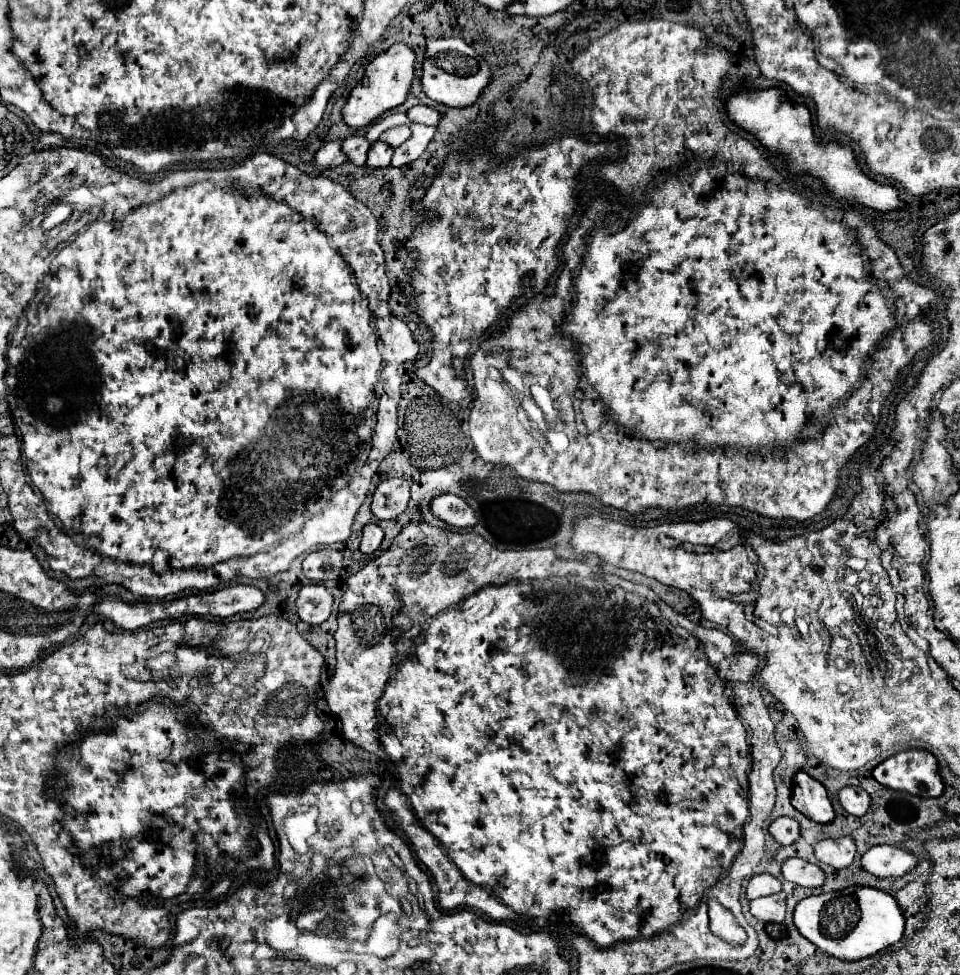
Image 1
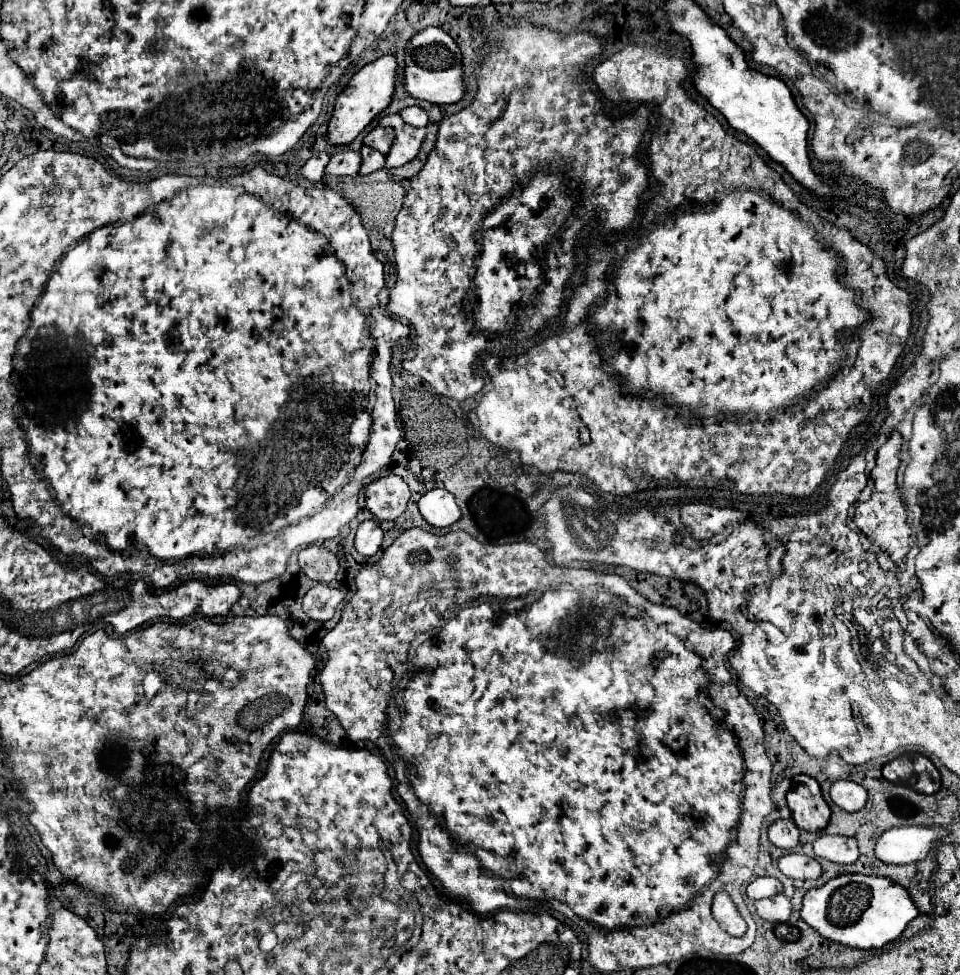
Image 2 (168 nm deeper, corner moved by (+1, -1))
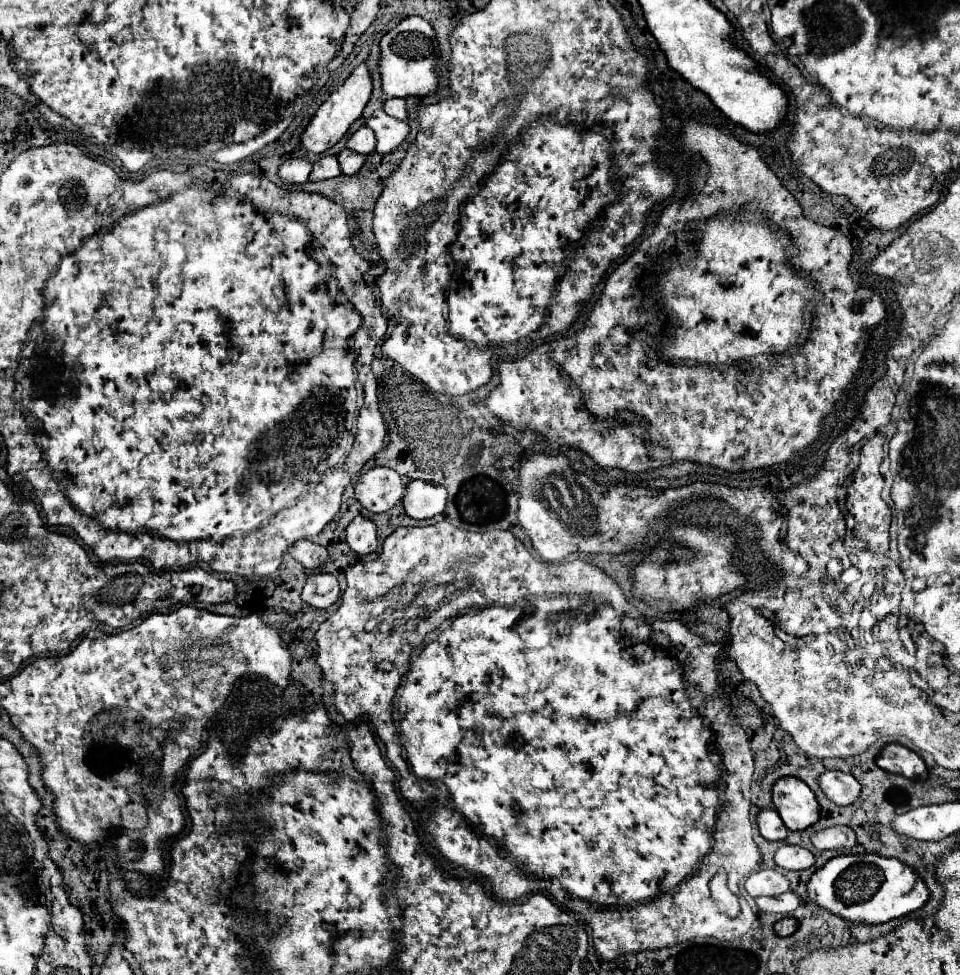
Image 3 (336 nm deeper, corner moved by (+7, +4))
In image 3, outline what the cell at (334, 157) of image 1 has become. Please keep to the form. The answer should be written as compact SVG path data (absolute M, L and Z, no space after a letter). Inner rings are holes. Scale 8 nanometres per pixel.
M287 159L279 167L279 177L289 185L305 183L309 179L309 173L311 173L311 163L307 159Z

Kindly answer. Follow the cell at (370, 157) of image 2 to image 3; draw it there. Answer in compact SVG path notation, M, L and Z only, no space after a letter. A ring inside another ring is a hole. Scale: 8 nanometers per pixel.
M343 149L341 153L337 153L337 161L339 161L339 167L341 167L341 173L343 175L353 175L361 169L363 161L367 157L365 155L359 155L359 153L353 153L351 149Z

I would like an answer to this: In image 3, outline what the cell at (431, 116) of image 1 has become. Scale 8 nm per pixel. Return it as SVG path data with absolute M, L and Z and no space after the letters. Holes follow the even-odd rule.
M387 99L385 101L385 113L395 117L395 119L407 119L407 109L405 109L405 99Z

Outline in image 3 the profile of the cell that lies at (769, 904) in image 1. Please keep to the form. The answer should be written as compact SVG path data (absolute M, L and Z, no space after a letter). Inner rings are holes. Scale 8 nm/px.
M787 891L777 897L757 897L755 903L765 913L791 913L799 907L801 901L793 891Z

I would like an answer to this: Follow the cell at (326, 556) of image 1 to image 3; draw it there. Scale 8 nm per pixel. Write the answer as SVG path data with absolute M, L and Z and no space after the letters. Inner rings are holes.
M309 539L293 543L287 551L293 559L297 559L307 569L319 569L327 561L327 549Z

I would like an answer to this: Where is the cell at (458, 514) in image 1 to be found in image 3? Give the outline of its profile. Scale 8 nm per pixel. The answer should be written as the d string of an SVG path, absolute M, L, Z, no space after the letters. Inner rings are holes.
M409 481L405 485L403 507L411 519L429 519L445 509L447 491L441 485L425 481Z

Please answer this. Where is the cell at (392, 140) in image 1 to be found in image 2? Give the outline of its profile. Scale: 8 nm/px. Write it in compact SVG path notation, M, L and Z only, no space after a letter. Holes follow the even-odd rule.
M377 126L375 130L371 130L367 136L365 136L365 144L379 150L381 154L387 154L393 146L393 140L395 140L395 130L391 128L381 128Z

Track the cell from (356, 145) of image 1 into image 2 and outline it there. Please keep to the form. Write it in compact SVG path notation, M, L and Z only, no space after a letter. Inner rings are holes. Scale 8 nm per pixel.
M341 150L331 156L325 174L327 176L345 176L345 174L357 174L361 168L361 154L353 150Z

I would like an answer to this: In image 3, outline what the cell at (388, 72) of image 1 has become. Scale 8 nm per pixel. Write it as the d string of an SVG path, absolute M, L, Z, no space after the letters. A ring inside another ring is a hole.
M361 63L361 65L347 77L347 81L345 81L341 87L337 87L337 89L329 95L329 99L317 109L317 113L311 117L309 125L307 125L305 131L301 133L301 147L303 147L303 151L319 155L319 153L331 149L331 147L345 135L345 131L349 129L349 125L361 117L361 113L363 113L363 109L365 109L365 105L367 105L367 101L369 101L369 95L371 95L371 77L369 77L367 65Z

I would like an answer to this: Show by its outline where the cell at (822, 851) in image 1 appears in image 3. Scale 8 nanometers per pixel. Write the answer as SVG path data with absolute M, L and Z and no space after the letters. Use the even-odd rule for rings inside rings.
M835 825L811 835L815 849L847 849L855 845L855 833L849 825Z

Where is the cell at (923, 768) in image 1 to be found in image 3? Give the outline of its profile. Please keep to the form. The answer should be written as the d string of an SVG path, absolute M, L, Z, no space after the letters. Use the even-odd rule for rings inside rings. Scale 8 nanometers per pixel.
M899 743L885 745L883 751L877 755L875 763L881 769L903 775L907 779L925 779L927 777L925 761L915 751L899 745Z

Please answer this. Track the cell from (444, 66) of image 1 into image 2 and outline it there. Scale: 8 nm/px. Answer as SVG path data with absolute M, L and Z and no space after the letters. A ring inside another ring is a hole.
M425 28L415 34L407 46L405 64L405 88L413 98L433 104L455 104L465 96L461 48L441 28Z

